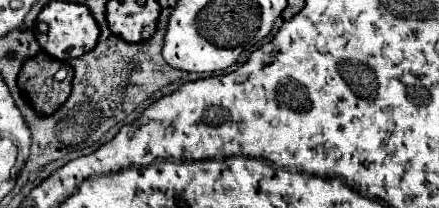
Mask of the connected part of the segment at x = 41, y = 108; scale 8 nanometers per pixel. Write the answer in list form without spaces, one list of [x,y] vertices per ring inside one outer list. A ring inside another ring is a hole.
[[[44,52],[28,58],[18,74],[18,88],[42,116],[54,114],[72,92],[72,70]]]

